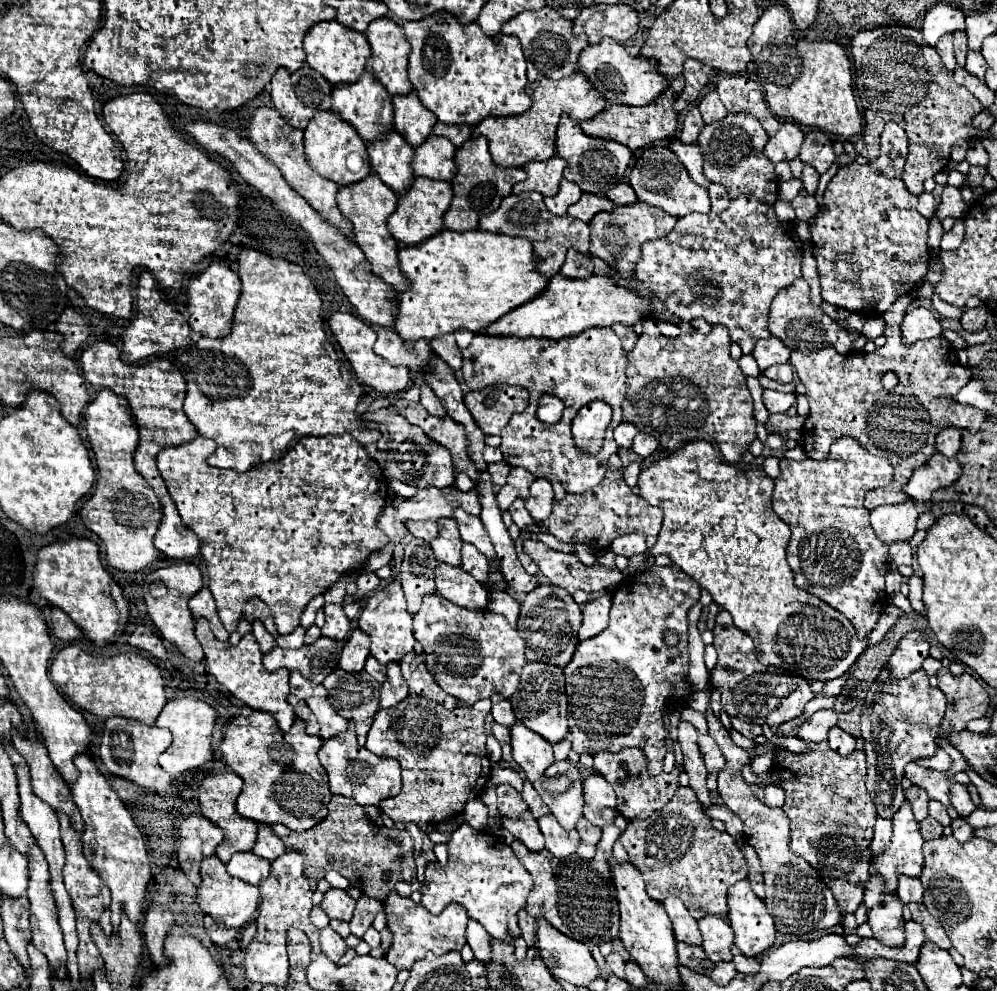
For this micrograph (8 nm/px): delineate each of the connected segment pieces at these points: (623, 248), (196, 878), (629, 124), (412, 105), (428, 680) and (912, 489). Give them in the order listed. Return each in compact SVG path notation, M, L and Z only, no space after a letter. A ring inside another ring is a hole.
M637 202L637 204L625 204L625 206L615 206L611 212L599 212L593 216L589 222L591 226L591 254L607 262L611 268L615 268L621 276L633 276L635 266L641 260L641 244L645 240L661 238L673 226L677 224L677 218L663 212L661 208L653 208L649 204Z
M193 814L183 820L179 828L179 866L185 872L185 876L199 886L201 884L201 872L199 864L203 858L213 856L217 844L221 844L223 832L217 824L207 820L205 816Z
M661 92L651 104L647 106L625 106L625 104L611 104L603 112L599 112L595 118L581 122L581 130L589 136L599 136L607 140L615 140L625 144L631 150L637 150L641 146L651 144L659 138L669 138L677 130L677 114L673 110L675 94L673 92Z
M415 90L403 96L393 96L393 106L395 106L395 130L411 146L421 144L431 134L437 116L433 116L433 112L429 112L421 104Z
M409 652L403 656L403 660L399 664L401 664L403 678L409 684L413 694L419 694L419 696L425 696L431 700L439 700L439 704L443 704L449 710L457 706L457 698L453 698L451 694L441 690L441 686L429 674L429 670L425 666L425 654Z
M937 452L927 460L927 464L923 464L921 468L917 468L917 472L913 472L911 480L905 486L905 492L917 502L927 502L937 488L953 484L959 476L961 466L957 458L949 458Z

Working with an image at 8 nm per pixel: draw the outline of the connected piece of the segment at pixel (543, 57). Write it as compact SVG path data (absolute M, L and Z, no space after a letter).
M543 6L541 10L525 10L513 16L509 22L503 24L501 32L517 36L521 40L529 82L535 82L539 78L559 80L563 76L571 76L577 70L577 58L581 50L587 46L587 36L573 34L573 20L561 16L551 6Z

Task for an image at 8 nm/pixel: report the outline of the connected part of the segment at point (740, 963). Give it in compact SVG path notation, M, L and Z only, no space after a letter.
M737 946L731 948L731 954L733 954L733 964L737 968L737 972L743 972L743 974L753 974L761 968L761 962L757 958L747 958L739 952Z

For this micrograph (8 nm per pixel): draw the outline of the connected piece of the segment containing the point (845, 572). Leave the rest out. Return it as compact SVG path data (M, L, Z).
M853 438L835 440L829 458L823 462L811 458L805 458L801 462L783 458L779 466L781 474L779 478L775 478L773 510L791 528L787 562L795 572L795 586L837 608L845 618L853 622L859 636L867 636L875 628L887 600L885 572L889 568L889 546L875 536L869 524L869 510L863 506L863 498L867 490L881 488L891 482L893 466L885 458L877 458L865 452L865 448L861 448Z

